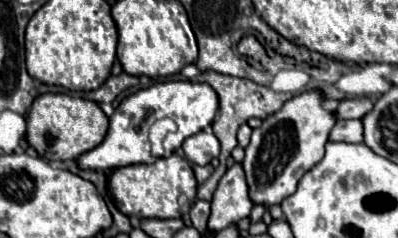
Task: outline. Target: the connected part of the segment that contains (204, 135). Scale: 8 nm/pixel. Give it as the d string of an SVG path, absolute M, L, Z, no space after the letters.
M201 130L183 142L183 154L189 162L205 166L219 156L219 140L211 130Z

